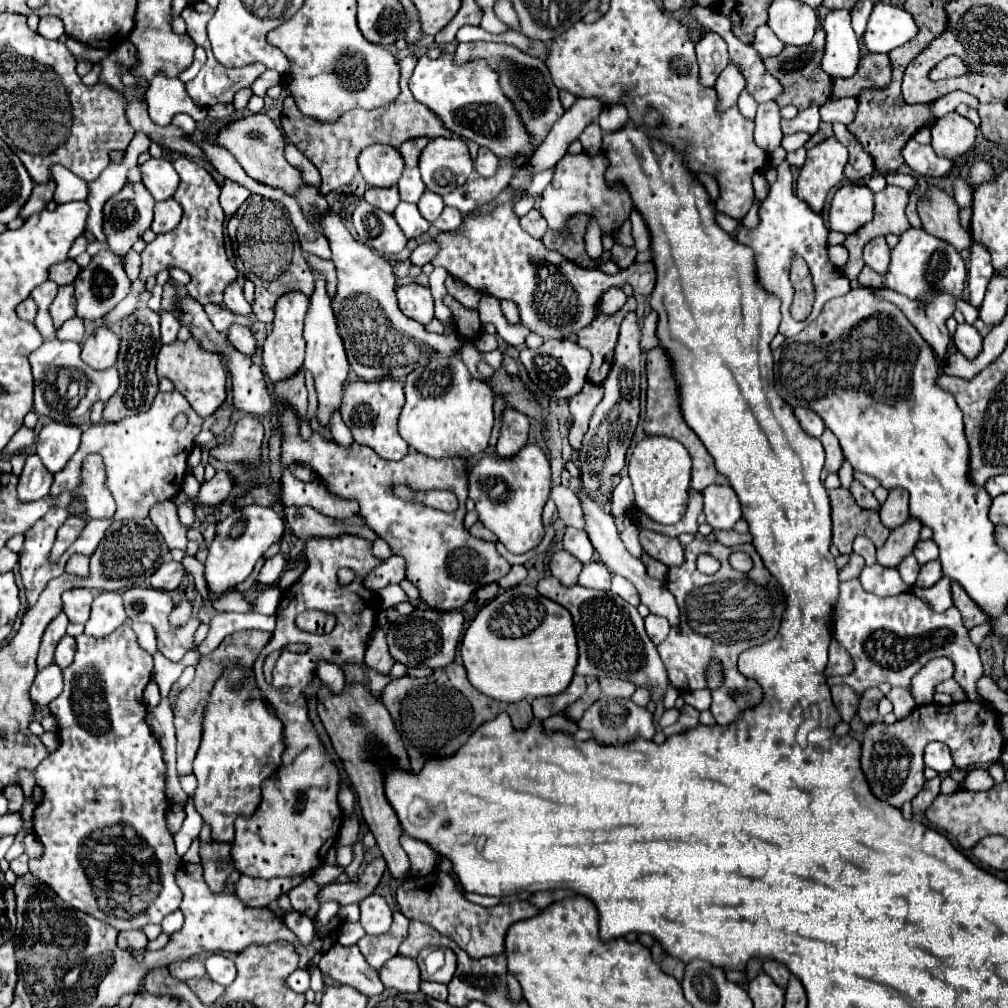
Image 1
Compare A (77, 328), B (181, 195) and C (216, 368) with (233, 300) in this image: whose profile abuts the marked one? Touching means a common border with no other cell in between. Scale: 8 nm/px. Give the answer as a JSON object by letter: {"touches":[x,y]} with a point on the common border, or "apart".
{"A":"apart","B":{"touches":[225,289]},"C":"apart"}

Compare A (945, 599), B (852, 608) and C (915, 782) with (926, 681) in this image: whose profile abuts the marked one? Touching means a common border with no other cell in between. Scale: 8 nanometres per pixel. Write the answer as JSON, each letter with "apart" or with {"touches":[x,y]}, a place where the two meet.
{"A":"apart","B":{"touches":[927,662]},"C":{"touches":[925,703]}}

